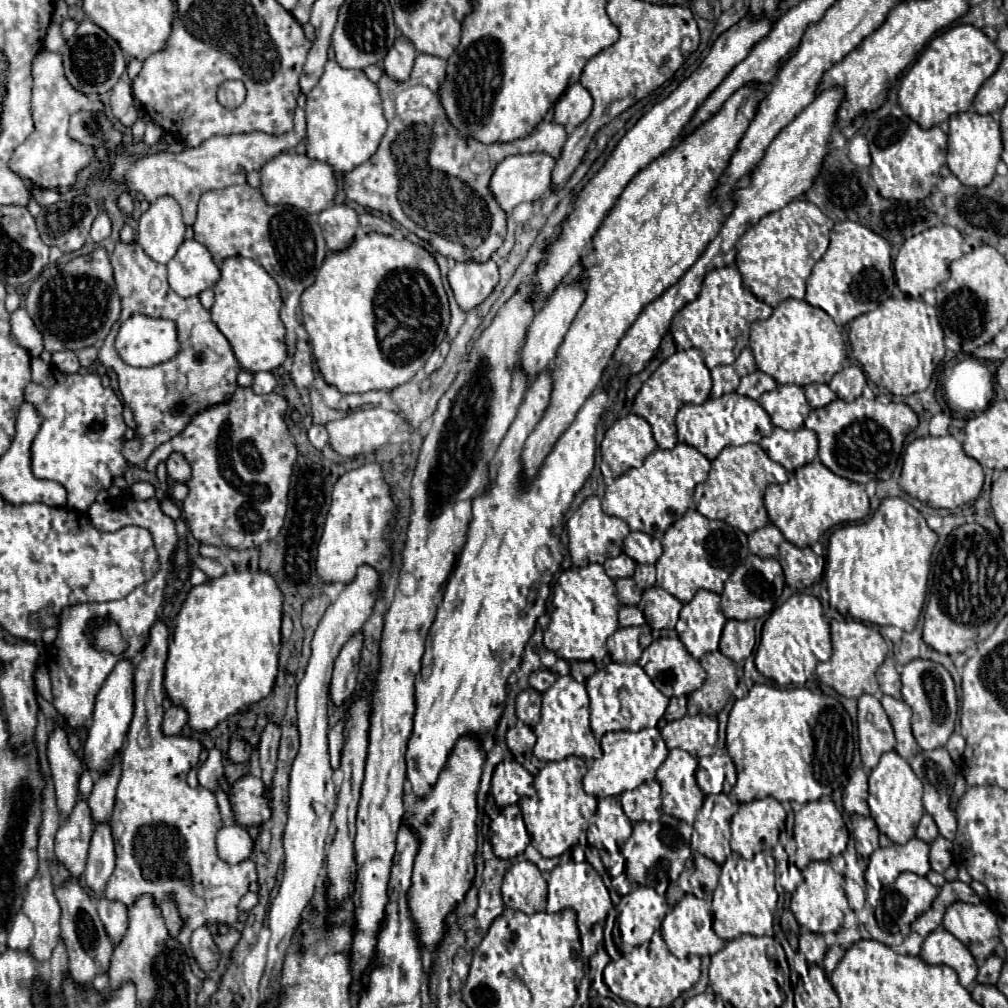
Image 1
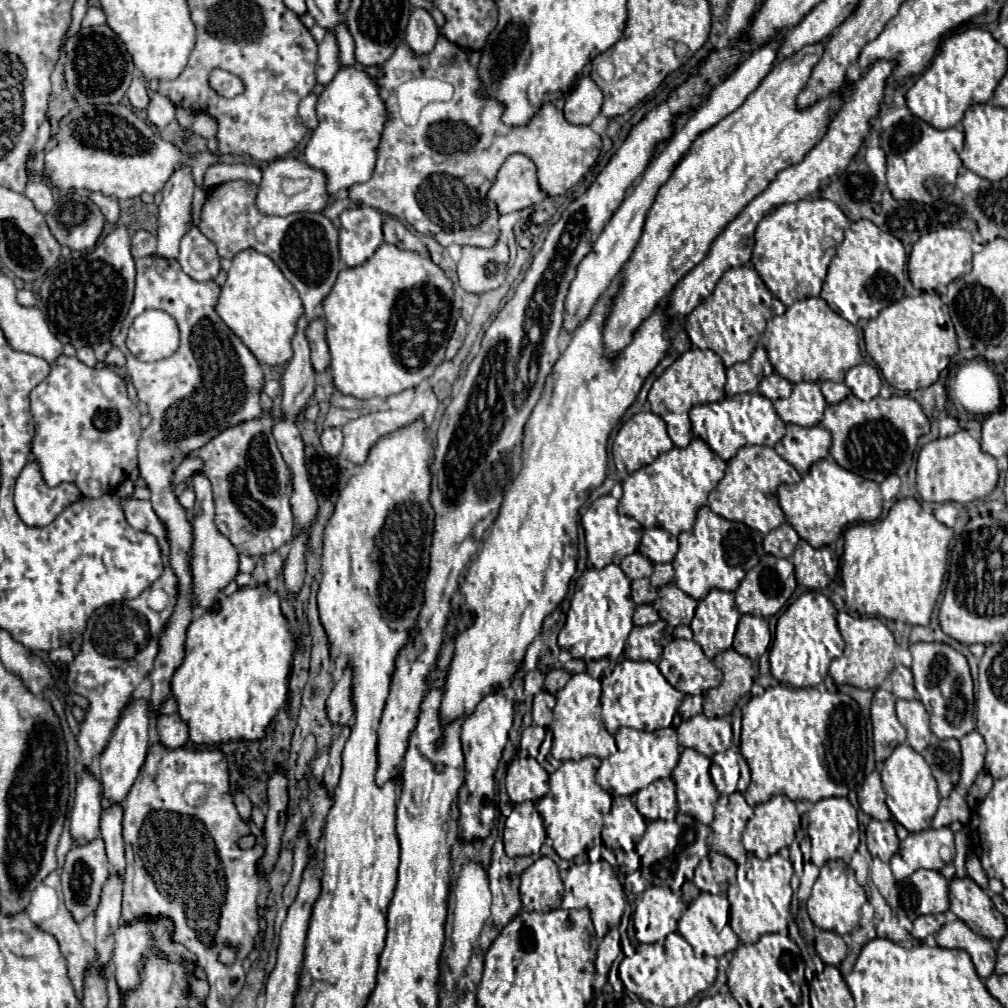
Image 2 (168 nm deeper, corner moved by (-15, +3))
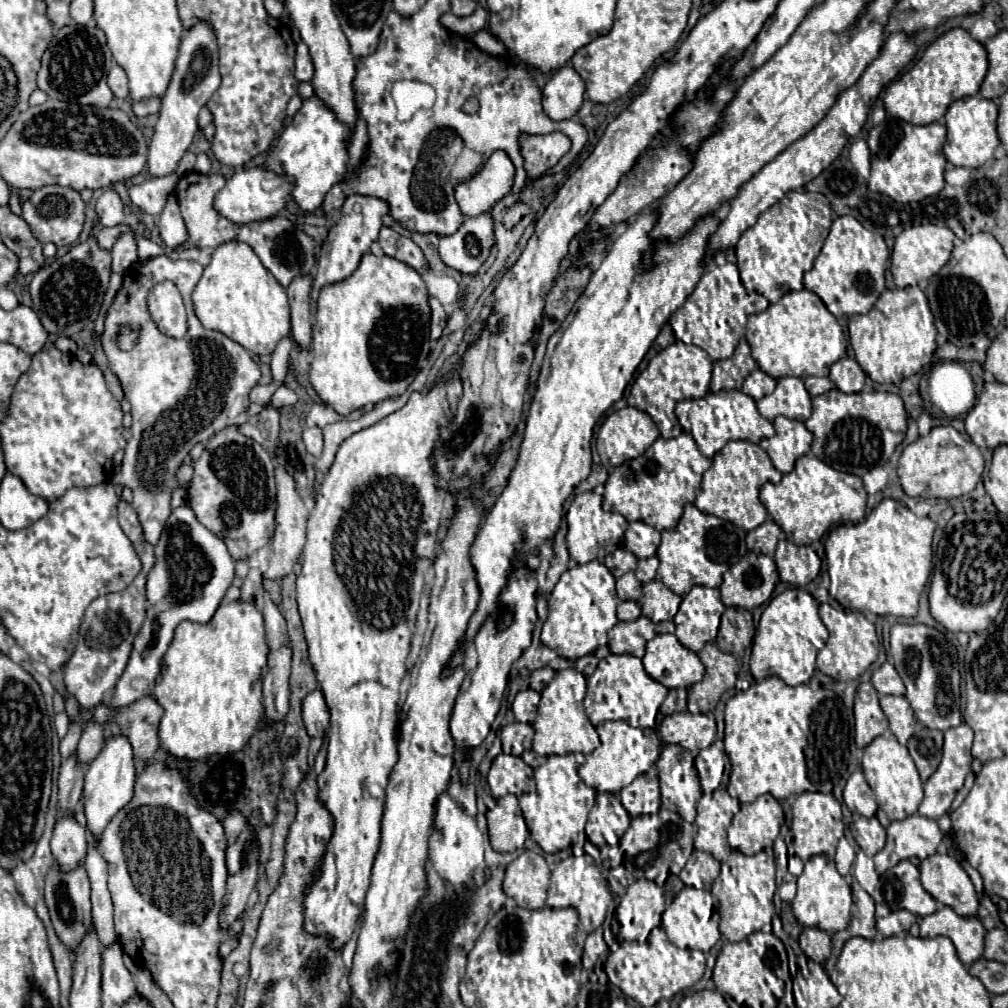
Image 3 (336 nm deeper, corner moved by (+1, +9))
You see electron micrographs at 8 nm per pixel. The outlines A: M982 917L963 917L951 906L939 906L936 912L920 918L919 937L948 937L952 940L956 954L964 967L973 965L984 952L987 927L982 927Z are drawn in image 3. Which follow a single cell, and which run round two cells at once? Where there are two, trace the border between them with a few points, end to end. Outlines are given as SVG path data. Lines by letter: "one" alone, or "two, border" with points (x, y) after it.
A: one

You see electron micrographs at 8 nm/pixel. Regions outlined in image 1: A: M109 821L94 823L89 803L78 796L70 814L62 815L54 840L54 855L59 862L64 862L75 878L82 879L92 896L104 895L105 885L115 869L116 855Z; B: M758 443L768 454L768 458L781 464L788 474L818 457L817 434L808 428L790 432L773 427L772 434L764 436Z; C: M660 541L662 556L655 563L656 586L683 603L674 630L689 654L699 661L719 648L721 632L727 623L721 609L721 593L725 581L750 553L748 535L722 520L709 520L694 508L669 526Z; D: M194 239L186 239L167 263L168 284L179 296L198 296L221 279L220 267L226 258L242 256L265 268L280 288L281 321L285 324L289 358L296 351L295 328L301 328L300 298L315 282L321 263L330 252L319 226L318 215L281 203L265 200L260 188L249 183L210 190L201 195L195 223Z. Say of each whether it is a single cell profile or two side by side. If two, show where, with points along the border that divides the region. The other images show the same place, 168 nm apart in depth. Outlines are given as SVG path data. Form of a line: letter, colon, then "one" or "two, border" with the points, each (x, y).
A: two, border (95, 823), (88, 843), (82, 878)
B: one
C: two, border (720, 595), (715, 591), (702, 588), (689, 601), (683, 604)
D: two, border (193, 239), (196, 239), (209, 252), (212, 259), (218, 265)

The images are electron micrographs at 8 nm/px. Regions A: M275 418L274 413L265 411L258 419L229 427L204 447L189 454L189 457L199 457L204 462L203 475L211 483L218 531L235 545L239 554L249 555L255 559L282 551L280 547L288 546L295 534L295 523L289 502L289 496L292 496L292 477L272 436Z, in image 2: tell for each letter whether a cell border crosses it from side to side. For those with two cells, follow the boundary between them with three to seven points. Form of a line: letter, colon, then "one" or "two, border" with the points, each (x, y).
A: one

